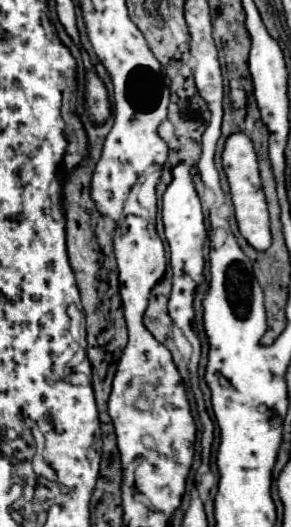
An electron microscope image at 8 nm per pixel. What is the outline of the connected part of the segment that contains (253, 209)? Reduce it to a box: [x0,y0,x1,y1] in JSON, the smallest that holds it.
[222,133,272,251]

